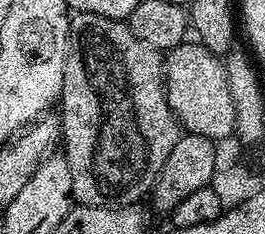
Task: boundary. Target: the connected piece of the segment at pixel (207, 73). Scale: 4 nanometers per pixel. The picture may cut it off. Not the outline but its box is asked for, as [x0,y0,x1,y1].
[164,40,235,140]

